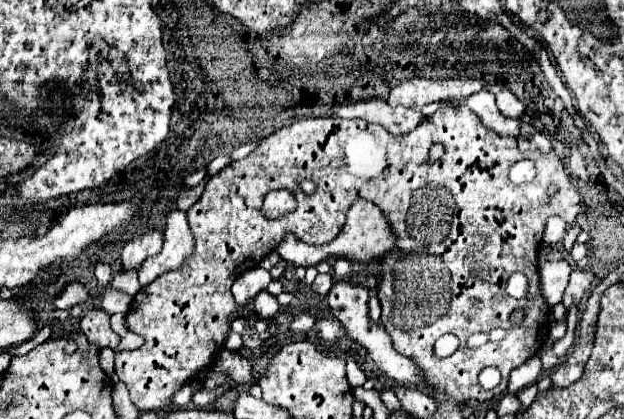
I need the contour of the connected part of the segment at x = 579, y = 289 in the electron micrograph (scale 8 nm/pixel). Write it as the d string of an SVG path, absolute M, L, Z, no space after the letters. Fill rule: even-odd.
M573 269L571 277L569 277L569 285L563 293L563 305L567 309L571 309L571 305L579 305L585 291L589 289L591 281L593 281L593 273L591 271L583 271L583 269Z

